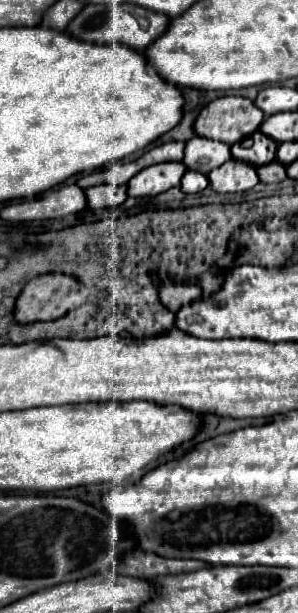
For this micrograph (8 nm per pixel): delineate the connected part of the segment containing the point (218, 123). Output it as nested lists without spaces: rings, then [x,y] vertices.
[[[223,96],[209,102],[195,120],[195,134],[201,138],[217,138],[219,142],[233,144],[233,136],[207,136],[207,134],[235,134],[235,142],[251,136],[263,122],[263,112],[247,98]]]

